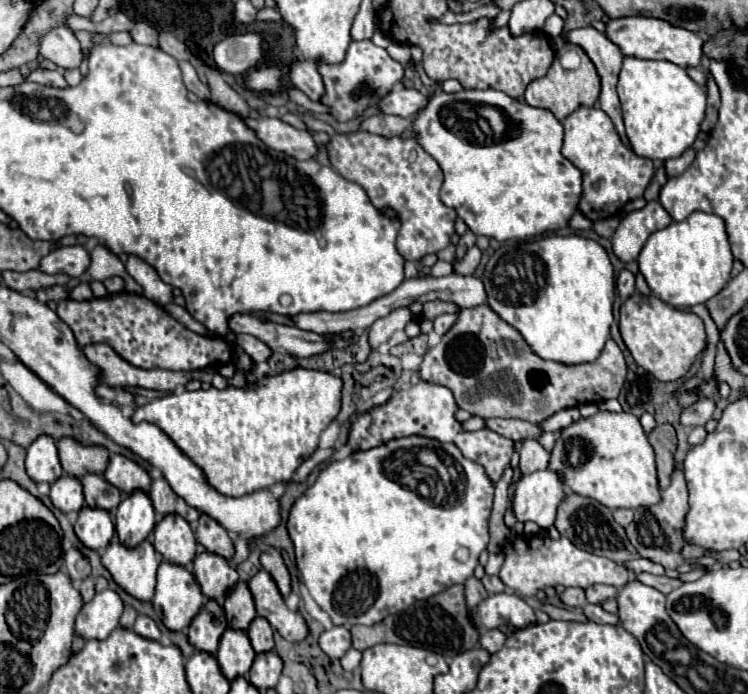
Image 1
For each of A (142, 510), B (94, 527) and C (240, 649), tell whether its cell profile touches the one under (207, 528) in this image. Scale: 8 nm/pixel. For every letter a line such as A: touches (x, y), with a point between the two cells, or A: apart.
A: apart
B: apart
C: apart

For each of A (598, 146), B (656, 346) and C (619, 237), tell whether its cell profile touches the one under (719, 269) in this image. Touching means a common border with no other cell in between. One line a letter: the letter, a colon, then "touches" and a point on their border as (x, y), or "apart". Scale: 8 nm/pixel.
A: apart
B: touches (667, 302)
C: touches (649, 236)

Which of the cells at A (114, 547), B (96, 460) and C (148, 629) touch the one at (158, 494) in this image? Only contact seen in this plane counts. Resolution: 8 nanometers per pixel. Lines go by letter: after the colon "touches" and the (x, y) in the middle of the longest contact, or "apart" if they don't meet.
A: apart
B: apart
C: apart

